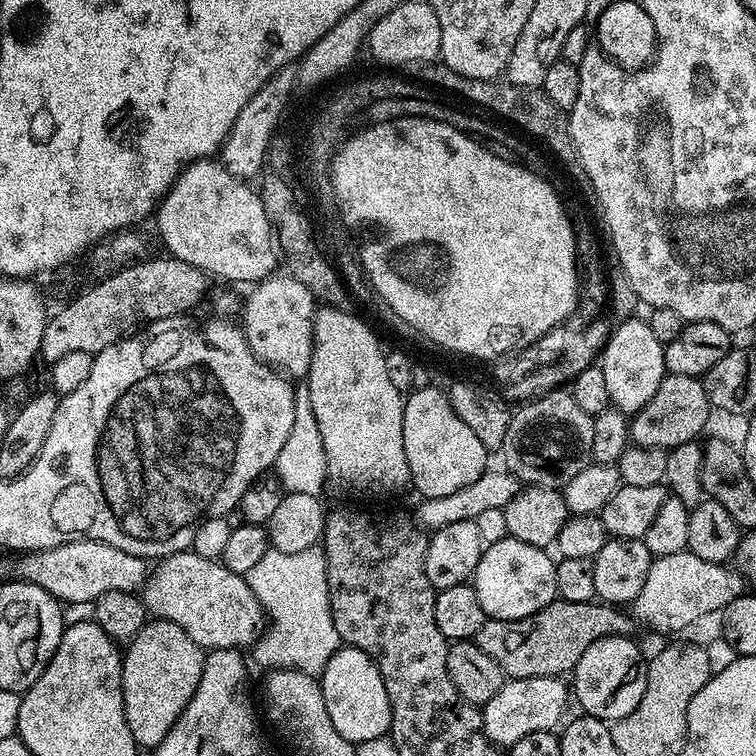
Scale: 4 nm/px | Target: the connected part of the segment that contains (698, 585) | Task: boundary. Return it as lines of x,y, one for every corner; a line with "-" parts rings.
685,550
657,556
651,561
641,589
630,604
630,612
639,623
641,620
656,632
680,632
698,623
700,616
723,612
726,605
745,592
744,578
739,572
724,564
706,562
706,558

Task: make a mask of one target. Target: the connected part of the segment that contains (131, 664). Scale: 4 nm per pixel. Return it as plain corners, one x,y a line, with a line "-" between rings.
155,618
141,623
136,637
127,641
122,652
120,699
124,702
124,716
130,734
136,740
141,749
151,750
166,738
166,734
174,726
178,714
188,704
196,686
204,665
205,649
198,647
194,638
182,630
182,626
174,626
169,620
157,620

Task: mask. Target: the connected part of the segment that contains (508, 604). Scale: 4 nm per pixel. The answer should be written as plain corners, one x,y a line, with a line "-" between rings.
509,535
487,545
481,551
470,583
476,592
478,606
482,606
487,619
526,618
557,599
556,564
547,556
548,554
545,549
535,548
526,542
518,542

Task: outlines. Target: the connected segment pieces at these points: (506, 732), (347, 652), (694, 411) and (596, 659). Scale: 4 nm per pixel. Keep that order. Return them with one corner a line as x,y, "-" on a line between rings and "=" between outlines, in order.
559,676
517,680
508,678
498,690
498,694
494,694
490,702
482,705
480,727
484,729
484,737
491,744
511,746
526,734
553,731
557,727
555,724
559,725
565,719
564,711
568,708
568,700
570,704
569,685
=
347,646
337,648
324,663
324,670
319,673
318,679
326,714
330,714
334,730
338,730
346,742
357,745
370,742
370,738
389,735
392,727
390,698
386,698
386,688
375,662
362,650
=
669,376
654,390
654,398
630,420
630,440
637,448
677,448
691,444
708,424
710,405
703,379
694,376
=
626,636
598,638
598,642
590,642
585,653
578,658
570,673
570,688
574,693
575,703
577,700
587,715
605,722
621,720
642,700
646,678
642,674
640,648
634,641
635,639

